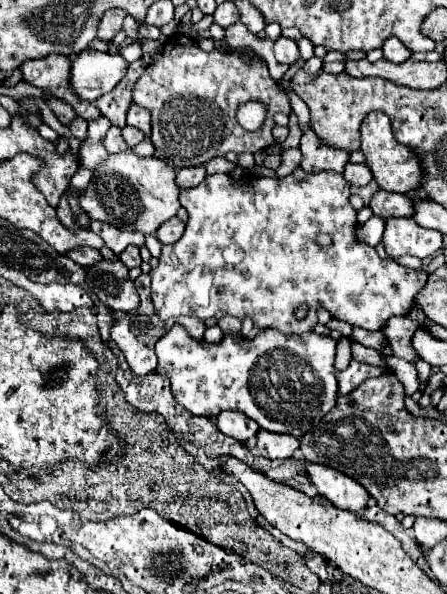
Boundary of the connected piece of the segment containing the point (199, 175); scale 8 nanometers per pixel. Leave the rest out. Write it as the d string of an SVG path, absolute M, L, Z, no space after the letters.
M198 165L198 167L184 167L184 169L178 171L178 185L180 185L182 189L188 189L188 187L198 185L204 177L206 177L204 165Z

